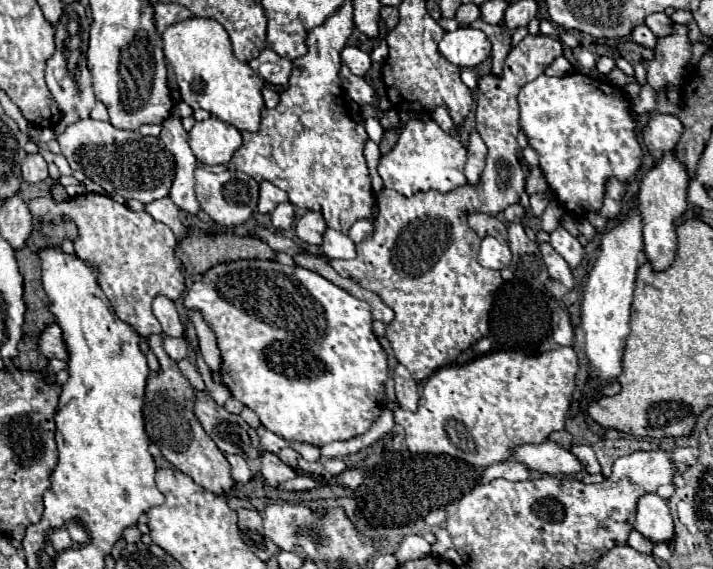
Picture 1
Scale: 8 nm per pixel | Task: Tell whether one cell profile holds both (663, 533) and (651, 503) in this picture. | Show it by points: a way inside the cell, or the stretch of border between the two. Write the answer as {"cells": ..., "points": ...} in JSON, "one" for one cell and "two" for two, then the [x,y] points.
{"cells":"one","points":[[662,515]]}

